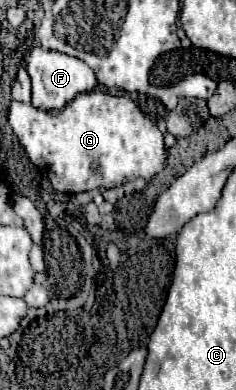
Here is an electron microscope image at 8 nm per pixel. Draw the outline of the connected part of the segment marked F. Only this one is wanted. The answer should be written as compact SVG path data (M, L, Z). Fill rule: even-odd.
M33 47L27 57L27 73L33 81L33 107L43 111L59 111L79 93L93 91L97 87L95 73L81 59L63 55L57 51L47 51L43 47Z

